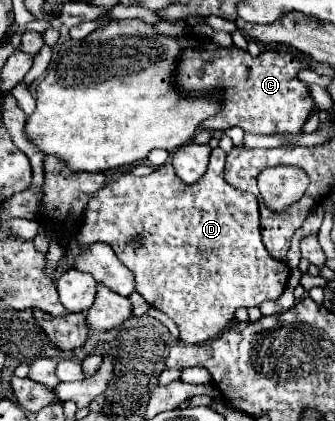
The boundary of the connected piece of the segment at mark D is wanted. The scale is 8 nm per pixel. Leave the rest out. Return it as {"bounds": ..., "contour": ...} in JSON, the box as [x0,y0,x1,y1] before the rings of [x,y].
{"bounds":[65,147,289,345],"contour":[[[217,147],[211,153],[205,175],[193,185],[183,183],[175,175],[171,163],[165,163],[145,177],[127,173],[107,183],[89,199],[83,227],[67,243],[65,253],[69,267],[73,267],[73,259],[91,243],[103,241],[111,245],[119,261],[133,271],[137,291],[143,295],[143,299],[151,307],[167,313],[179,327],[179,339],[189,345],[215,339],[233,323],[235,309],[259,307],[267,299],[279,299],[287,285],[289,267],[287,263],[273,259],[261,243],[257,197],[231,187],[223,179],[223,165],[225,151]]]}

